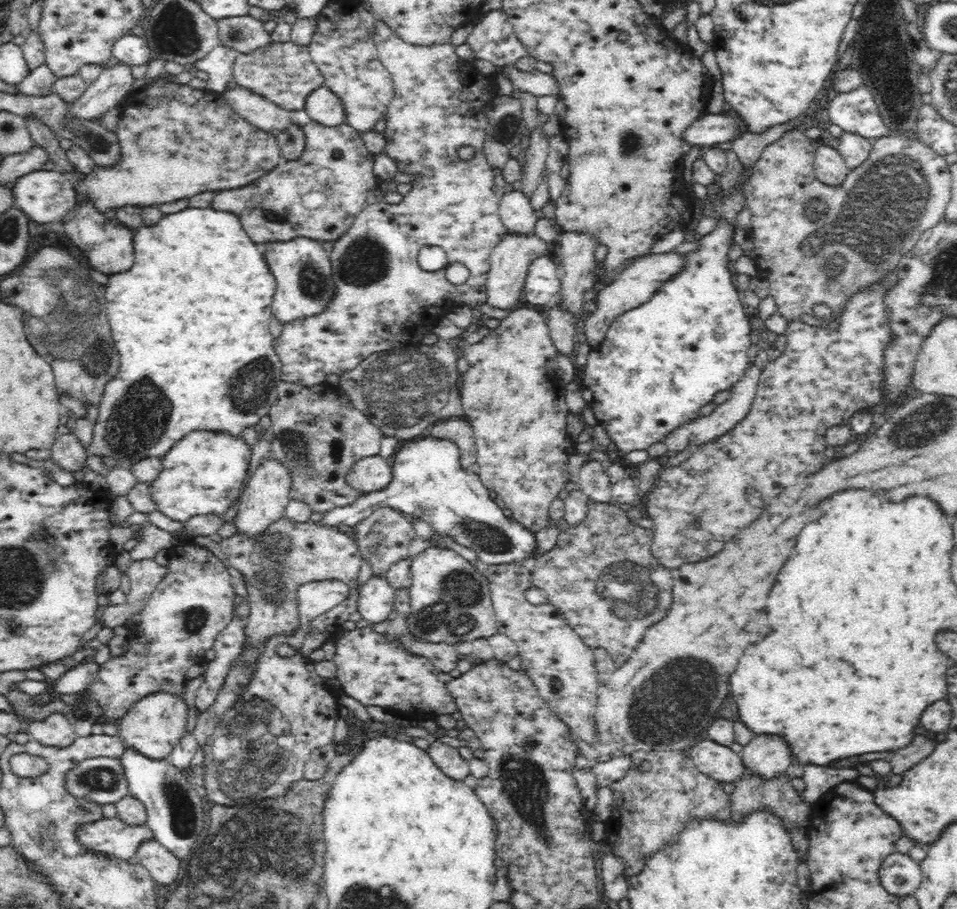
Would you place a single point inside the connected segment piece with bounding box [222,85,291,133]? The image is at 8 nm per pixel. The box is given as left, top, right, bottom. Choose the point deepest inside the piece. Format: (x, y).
(257, 110)

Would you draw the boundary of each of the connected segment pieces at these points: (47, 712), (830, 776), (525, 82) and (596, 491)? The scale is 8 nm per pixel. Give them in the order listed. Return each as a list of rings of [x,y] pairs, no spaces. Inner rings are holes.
[[[10,690],[6,695],[10,704],[14,706],[14,713],[21,721],[44,721],[48,716],[61,713],[75,720],[73,706],[61,700],[54,700],[48,705],[40,705],[34,701],[34,696],[26,694],[21,690]]]
[[[808,764],[804,768],[804,775],[801,777],[806,783],[806,790],[800,793],[802,800],[806,803],[815,803],[828,790],[836,787],[845,781],[854,782],[860,778],[856,768],[834,768]]]
[[[514,65],[500,68],[497,72],[508,77],[514,88],[530,92],[534,96],[554,96],[559,94],[560,87],[553,73],[544,73],[535,69],[534,71],[519,71]]]
[[[586,459],[579,468],[577,483],[579,489],[589,498],[599,503],[612,501],[611,490],[613,483],[604,471],[600,461]]]

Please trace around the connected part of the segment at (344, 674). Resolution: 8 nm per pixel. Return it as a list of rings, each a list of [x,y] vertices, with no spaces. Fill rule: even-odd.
[[[356,627],[336,640],[336,677],[342,693],[359,700],[364,707],[424,709],[432,714],[451,714],[457,710],[455,700],[438,679],[439,671],[431,659],[408,651],[404,640],[376,632],[372,627]]]

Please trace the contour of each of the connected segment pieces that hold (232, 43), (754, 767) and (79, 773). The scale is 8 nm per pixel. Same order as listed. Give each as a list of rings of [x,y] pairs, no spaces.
[[[250,15],[221,17],[217,25],[222,45],[235,48],[242,54],[250,54],[273,44],[271,34],[264,29],[264,23]]]
[[[756,735],[744,745],[741,756],[743,765],[762,779],[774,779],[783,775],[794,763],[792,750],[786,739],[778,735]]]
[[[110,757],[90,758],[75,764],[66,772],[66,791],[100,805],[114,804],[129,796],[120,760]]]

